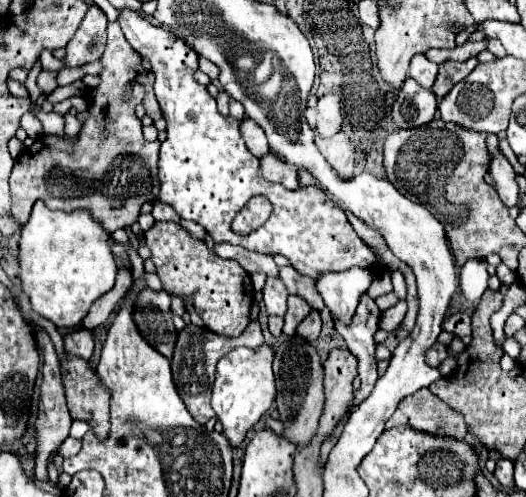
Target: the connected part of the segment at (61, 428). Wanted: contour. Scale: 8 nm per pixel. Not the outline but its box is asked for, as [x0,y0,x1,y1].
[35,331,73,481]

